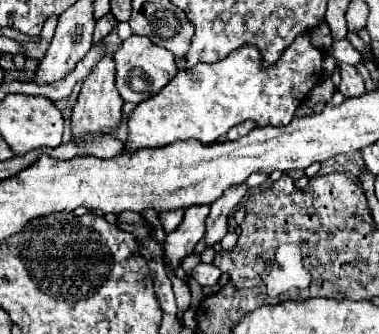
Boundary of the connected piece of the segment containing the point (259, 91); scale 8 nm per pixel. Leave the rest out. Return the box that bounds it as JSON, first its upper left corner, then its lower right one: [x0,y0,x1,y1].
[125,31,325,151]

